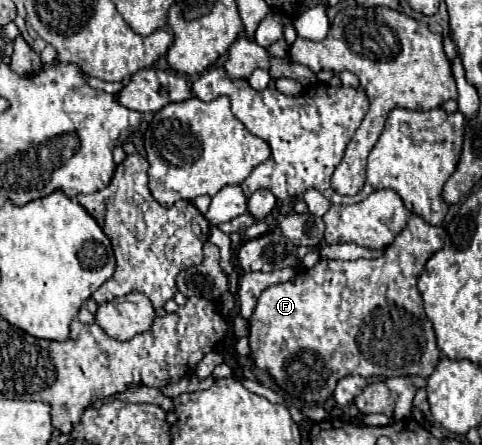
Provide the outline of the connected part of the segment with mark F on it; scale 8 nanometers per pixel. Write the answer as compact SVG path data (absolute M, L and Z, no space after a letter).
M411 215L407 227L381 257L355 261L321 259L315 267L301 269L291 281L267 287L249 319L249 343L255 365L273 375L289 395L295 393L307 403L323 403L345 375L429 377L439 363L441 351L437 347L433 325L425 315L417 279L419 267L423 271L429 257L443 247L445 235L443 227L433 227L419 215Z

